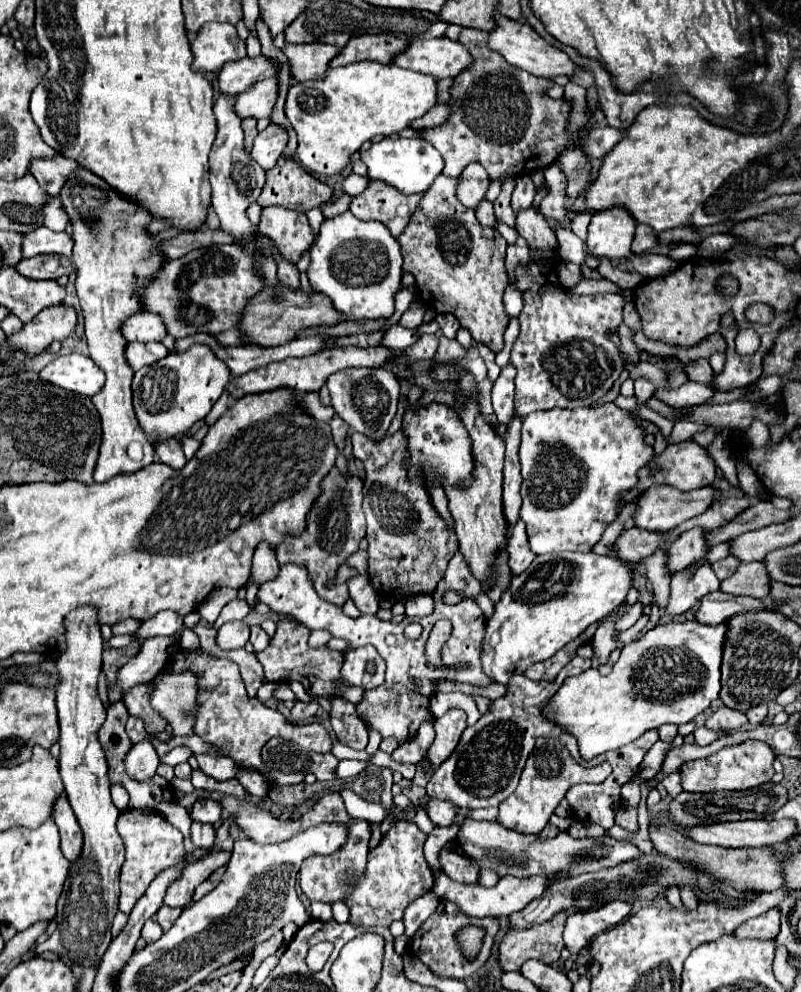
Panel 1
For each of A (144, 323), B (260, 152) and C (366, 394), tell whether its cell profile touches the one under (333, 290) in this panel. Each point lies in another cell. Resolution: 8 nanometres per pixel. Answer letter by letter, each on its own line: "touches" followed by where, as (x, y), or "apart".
A: apart
B: apart
C: apart

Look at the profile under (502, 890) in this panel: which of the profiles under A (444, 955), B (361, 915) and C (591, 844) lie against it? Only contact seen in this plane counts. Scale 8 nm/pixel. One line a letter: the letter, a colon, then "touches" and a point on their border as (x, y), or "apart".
A: touches (466, 915)
B: touches (433, 881)
C: touches (524, 877)

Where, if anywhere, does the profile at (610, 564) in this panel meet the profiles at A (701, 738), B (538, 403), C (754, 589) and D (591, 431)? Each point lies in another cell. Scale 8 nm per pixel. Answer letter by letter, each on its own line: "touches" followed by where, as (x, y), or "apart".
A: apart
B: apart
C: apart
D: touches (564, 551)

